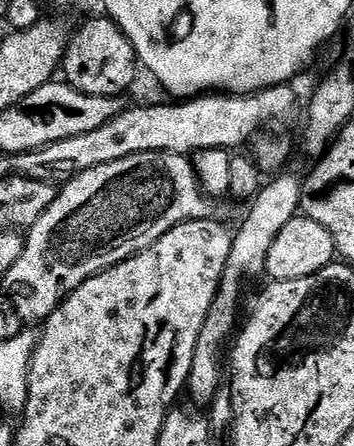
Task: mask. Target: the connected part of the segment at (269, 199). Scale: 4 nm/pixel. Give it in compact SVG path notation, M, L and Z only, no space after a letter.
M287 174L275 175L273 179L271 179L274 181L272 181L271 184L269 181L269 183L261 188L258 195L249 201L247 208L250 209L246 212L246 221L239 226L238 232L236 228L236 231L233 233L228 262L222 275L222 284L218 287L216 298L208 310L208 318L204 318L204 326L200 330L200 338L196 342L196 354L192 358L190 377L186 379L185 391L188 393L188 396L190 392L191 398L198 404L207 404L207 406L210 406L219 399L218 387L220 387L221 384L223 387L224 384L224 376L222 380L222 347L225 346L226 339L228 339L228 344L228 341L240 324L237 318L238 303L242 300L242 283L244 283L245 280L254 280L258 275L261 277L263 273L265 273L266 263L268 262L268 250L272 248L272 242L276 242L280 230L284 230L284 226L288 226L288 222L292 222L299 215L302 207L302 180L299 179L299 177L296 178L286 175Z

